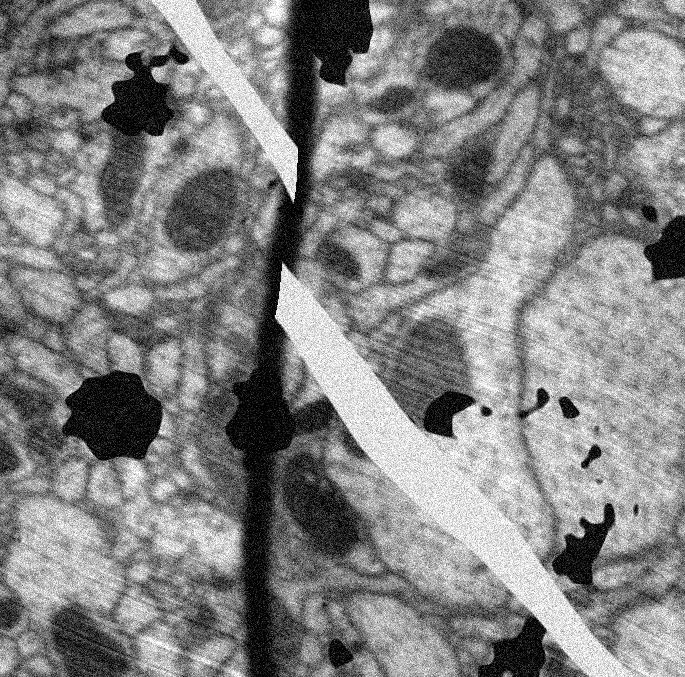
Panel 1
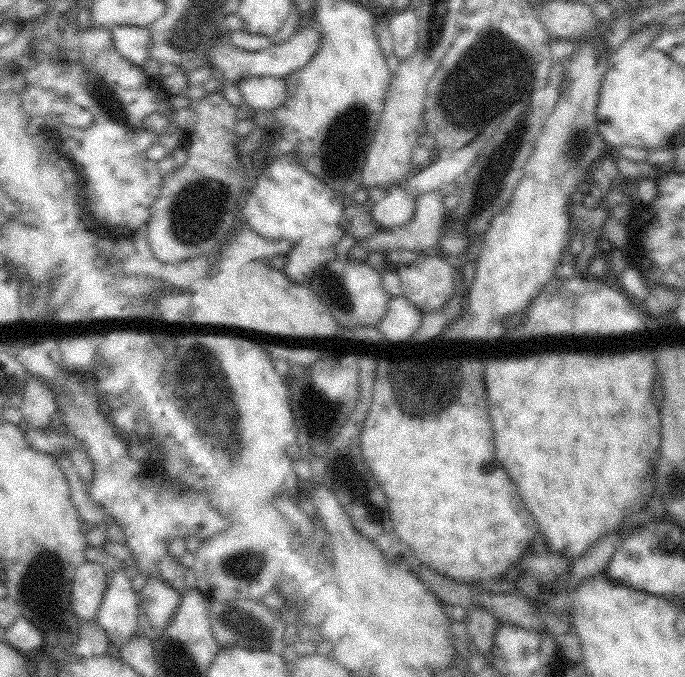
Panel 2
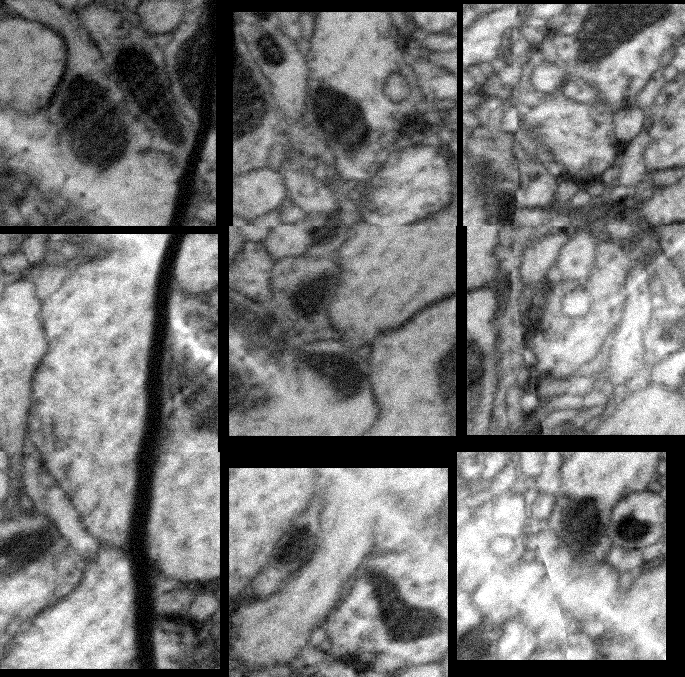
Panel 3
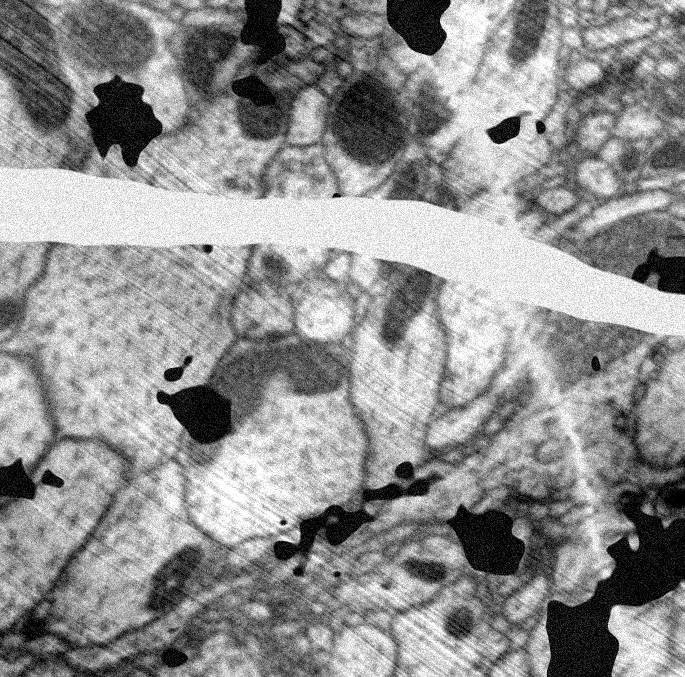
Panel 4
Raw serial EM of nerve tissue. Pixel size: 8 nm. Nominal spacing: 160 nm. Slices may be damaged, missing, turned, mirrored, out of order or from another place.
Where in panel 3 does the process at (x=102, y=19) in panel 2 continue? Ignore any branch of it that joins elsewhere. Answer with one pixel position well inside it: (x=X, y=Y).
(x=482, y=41)

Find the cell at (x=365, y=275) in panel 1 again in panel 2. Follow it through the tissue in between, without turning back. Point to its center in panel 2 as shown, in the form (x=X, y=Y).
(x=352, y=292)

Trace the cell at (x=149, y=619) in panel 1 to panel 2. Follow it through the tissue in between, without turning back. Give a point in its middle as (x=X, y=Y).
(x=87, y=585)

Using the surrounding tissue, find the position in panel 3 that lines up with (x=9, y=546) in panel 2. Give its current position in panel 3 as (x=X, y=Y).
(x=612, y=513)

